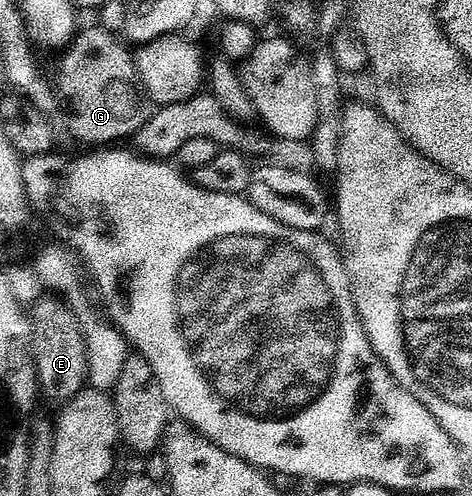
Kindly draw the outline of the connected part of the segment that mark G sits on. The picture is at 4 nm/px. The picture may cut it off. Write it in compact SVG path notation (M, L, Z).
M102 25L94 26L88 31L80 30L66 48L67 56L59 67L59 91L71 106L67 127L81 142L91 143L87 145L115 145L126 135L127 138L134 136L141 126L140 92L122 79L122 75L132 74L132 52L127 52L128 48L122 42L119 44L115 40L118 38Z

